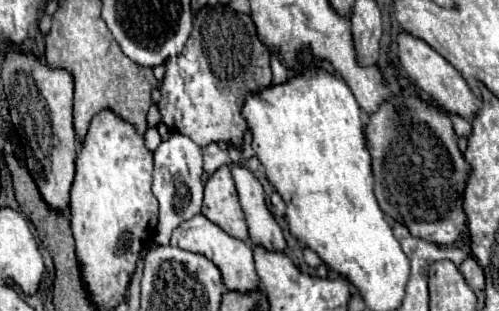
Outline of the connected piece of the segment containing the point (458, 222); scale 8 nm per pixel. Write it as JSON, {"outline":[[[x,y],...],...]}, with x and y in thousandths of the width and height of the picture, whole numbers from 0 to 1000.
{"outline":[[[818,286],[741,370],[729,428],[745,498],[762,672],[794,717],[802,691],[830,762],[874,788],[906,788],[934,717],[926,646],[942,556],[942,531],[918,479],[906,389],[886,350],[854,338]]]}

